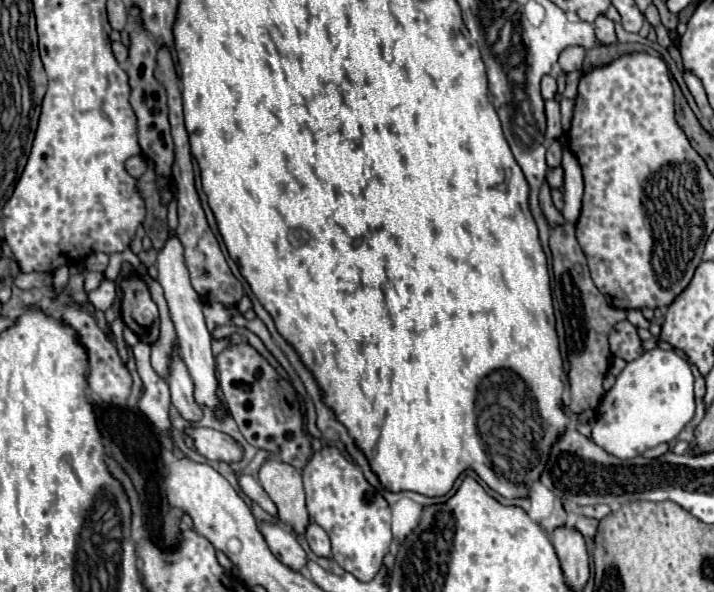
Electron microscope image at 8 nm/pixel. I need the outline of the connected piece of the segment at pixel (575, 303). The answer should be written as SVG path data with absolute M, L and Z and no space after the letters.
M563 223L555 227L549 237L549 247L553 253L553 273L555 273L553 293L559 303L559 311L563 315L563 325L569 343L569 361L571 361L569 387L571 387L571 401L573 401L571 407L573 411L595 409L605 395L601 381L607 373L609 359L611 359L607 335L615 323L625 319L625 311L613 309L591 281L585 255L575 239L575 225Z

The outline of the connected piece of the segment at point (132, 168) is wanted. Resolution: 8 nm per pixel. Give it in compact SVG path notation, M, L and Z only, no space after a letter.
M139 155L129 157L129 159L127 159L127 163L125 163L125 167L127 167L127 171L129 171L133 177L141 177L141 175L145 173L145 169L147 169L145 161L143 161Z

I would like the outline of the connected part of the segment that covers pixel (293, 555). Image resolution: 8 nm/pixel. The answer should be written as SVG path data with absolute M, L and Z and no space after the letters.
M261 521L259 529L271 549L271 553L289 569L293 571L303 571L307 565L307 553L301 549L299 541L293 537L289 529L285 529L279 523L267 523Z

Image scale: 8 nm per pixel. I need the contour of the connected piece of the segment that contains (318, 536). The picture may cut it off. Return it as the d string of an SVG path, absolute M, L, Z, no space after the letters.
M311 523L311 525L309 525L305 539L307 539L311 551L313 551L317 557L331 559L331 541L329 541L329 535L327 535L317 523Z

